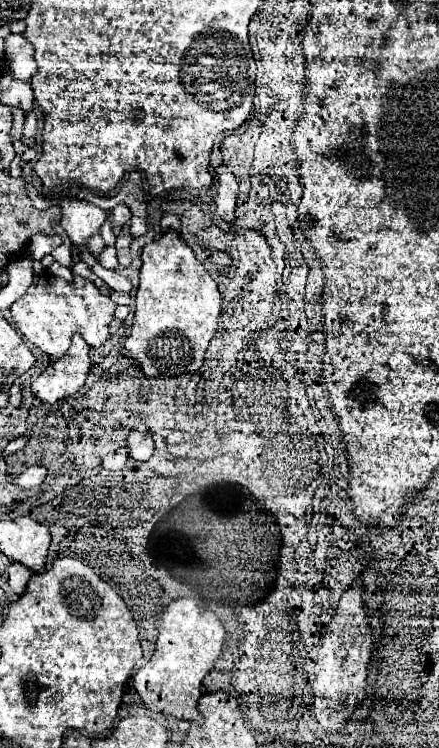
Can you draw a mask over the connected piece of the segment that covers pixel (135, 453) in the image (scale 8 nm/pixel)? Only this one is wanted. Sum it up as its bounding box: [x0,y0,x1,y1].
[128,431,154,461]

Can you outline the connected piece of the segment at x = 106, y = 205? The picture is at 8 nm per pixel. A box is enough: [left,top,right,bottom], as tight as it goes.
[61,171,147,237]

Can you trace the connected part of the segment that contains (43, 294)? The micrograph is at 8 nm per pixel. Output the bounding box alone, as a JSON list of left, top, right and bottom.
[10,273,116,359]

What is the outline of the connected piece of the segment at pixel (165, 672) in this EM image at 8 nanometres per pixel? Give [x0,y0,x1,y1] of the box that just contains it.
[132,597,226,723]

